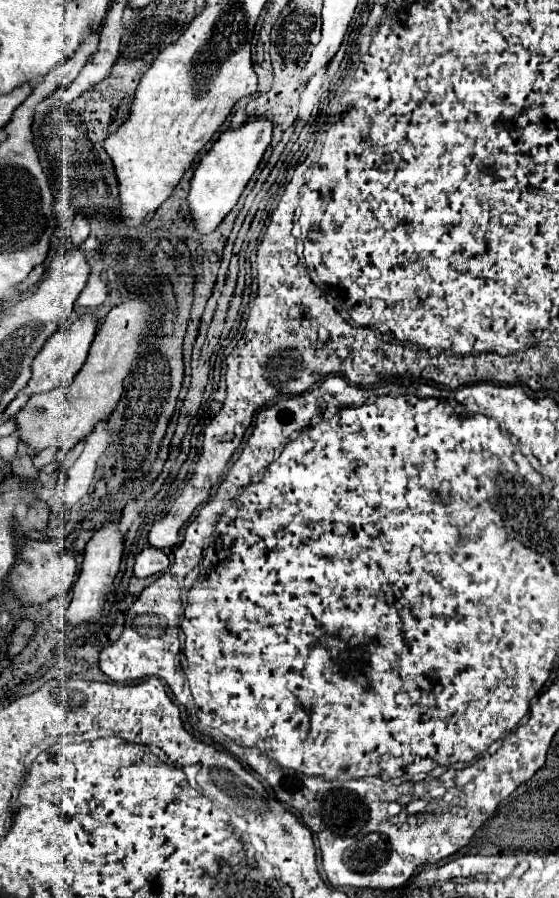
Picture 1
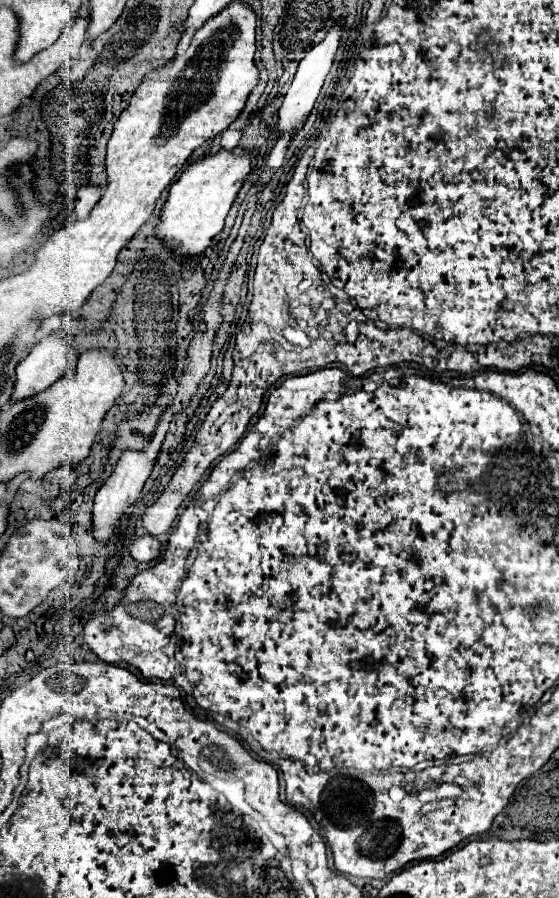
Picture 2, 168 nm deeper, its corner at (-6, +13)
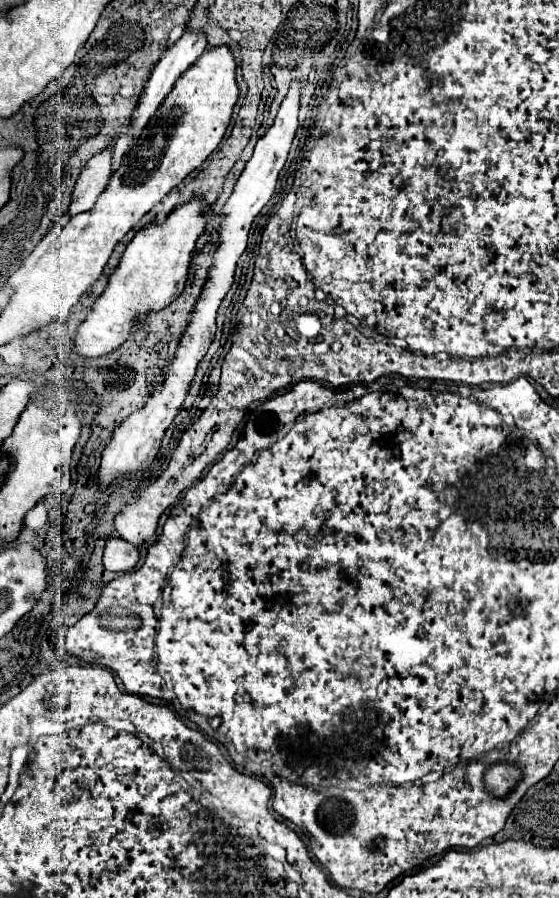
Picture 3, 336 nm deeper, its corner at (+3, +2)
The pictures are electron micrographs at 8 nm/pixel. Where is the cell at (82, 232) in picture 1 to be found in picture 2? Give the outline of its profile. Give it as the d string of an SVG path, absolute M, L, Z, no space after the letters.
M83 186L77 193L75 203L75 215L78 219L84 219L91 212L101 197L101 189L98 186Z

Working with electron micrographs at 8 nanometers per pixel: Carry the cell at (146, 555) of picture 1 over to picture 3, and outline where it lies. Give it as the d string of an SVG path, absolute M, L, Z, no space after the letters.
M109 537L105 543L105 553L103 553L103 565L109 571L115 573L127 573L131 571L139 561L139 549L127 543L125 539L119 537Z

